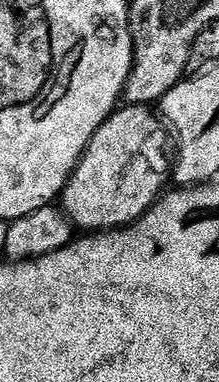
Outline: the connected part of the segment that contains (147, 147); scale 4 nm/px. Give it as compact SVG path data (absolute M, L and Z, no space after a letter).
M145 104L120 106L93 134L61 197L64 216L80 233L128 227L164 195L173 172L172 157L167 157L169 132L164 121L151 112L154 111Z

